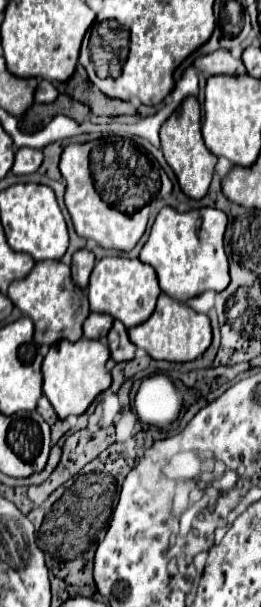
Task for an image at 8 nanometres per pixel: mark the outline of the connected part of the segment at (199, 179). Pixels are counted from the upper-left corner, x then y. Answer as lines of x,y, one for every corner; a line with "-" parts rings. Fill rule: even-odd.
187,97
175,113
163,123
161,127
161,149
169,163
169,167
175,171
181,191
191,199
201,199
211,183
213,169
217,163
217,157
205,147
201,137
201,113
199,113
199,101
197,97

